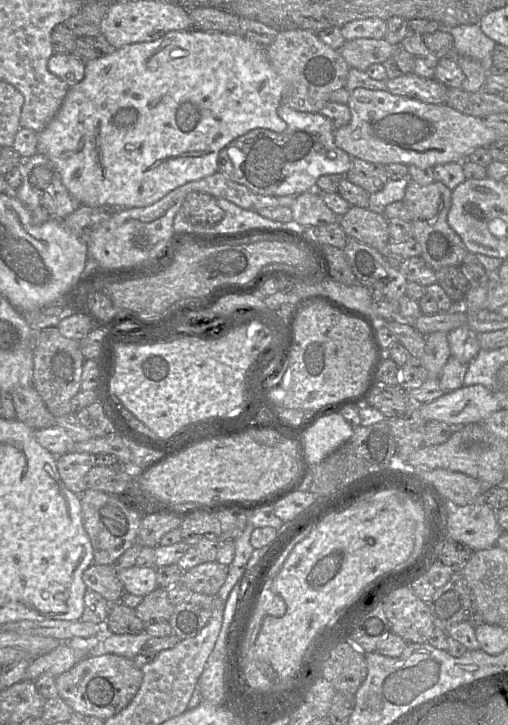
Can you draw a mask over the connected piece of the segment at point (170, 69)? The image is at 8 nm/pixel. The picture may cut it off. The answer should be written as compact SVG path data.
M191 29L191 30L170 31L166 33L164 36L158 38L157 40L128 44L119 49L112 51L111 53L105 54L99 58L89 60L85 63L84 78L79 83L69 87L67 94L58 112L47 124L47 126L37 134L37 137L38 137L37 152L45 155L53 163L53 165L58 170L61 176L64 186L81 205L92 206L92 207L119 207L119 208L138 208L138 207L149 206L157 202L164 196L166 196L172 190L188 182L200 180L204 177L210 176L214 174L216 171L218 171L217 159L218 159L219 151L223 149L225 146L227 146L232 140L238 138L239 136L242 136L247 132L249 132L250 130L253 130L256 128L269 129L276 133L281 133L286 130L287 128L286 122L283 121L277 113L277 109L281 104L282 83L276 71L273 69L272 65L268 60L266 48L267 47L263 47L258 43L253 42L242 35L227 34L227 33L222 33L218 31L201 31L201 30Z

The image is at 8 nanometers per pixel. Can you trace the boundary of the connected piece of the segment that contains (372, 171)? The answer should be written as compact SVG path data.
M352 158L351 168L345 176L369 194L380 191L389 180L385 165Z

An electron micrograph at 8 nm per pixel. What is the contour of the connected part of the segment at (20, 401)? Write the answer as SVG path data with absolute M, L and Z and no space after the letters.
M33 386L17 387L11 392L16 418L34 430L49 428L55 424L55 417L46 407Z

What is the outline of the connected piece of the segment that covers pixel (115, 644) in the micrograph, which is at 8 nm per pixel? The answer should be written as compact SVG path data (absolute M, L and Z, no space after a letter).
M144 630L139 634L101 634L99 649L88 656L116 654L133 659L141 653L144 644L149 640L149 634Z

